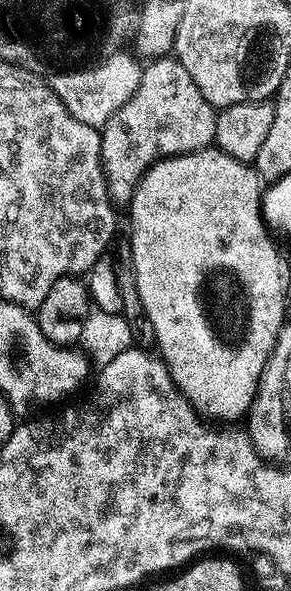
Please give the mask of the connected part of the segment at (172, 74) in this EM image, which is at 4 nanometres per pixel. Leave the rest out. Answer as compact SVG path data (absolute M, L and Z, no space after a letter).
M177 60L171 63L157 63L148 71L148 75L138 82L138 91L130 98L102 127L100 132L100 161L106 178L108 196L113 205L127 206L132 203L132 196L140 179L147 174L149 168L158 160L170 156L185 156L188 152L203 152L216 139L217 109L213 108L206 98L202 98L202 90L194 86L194 78L186 74L186 66Z

